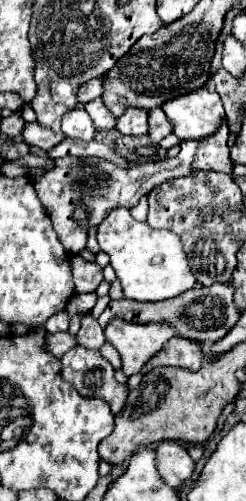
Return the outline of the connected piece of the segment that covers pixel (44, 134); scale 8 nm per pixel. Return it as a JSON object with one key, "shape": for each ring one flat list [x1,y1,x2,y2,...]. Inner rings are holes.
{"shape":[[26,122,24,128,22,128,22,140,28,146,38,146,38,148,42,148,42,150,48,152,50,148,54,148,58,142,64,140,64,134,62,132,54,134,48,128,40,126,38,122]]}

